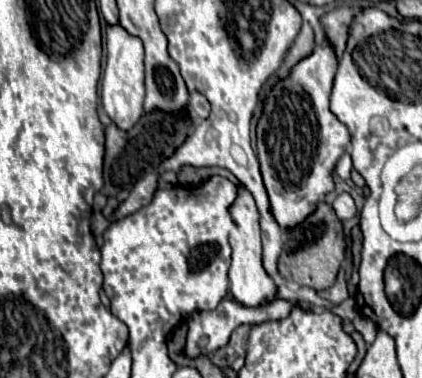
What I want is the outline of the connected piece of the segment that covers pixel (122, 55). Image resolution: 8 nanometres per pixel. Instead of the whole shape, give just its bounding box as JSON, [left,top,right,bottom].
[101,26,143,130]

